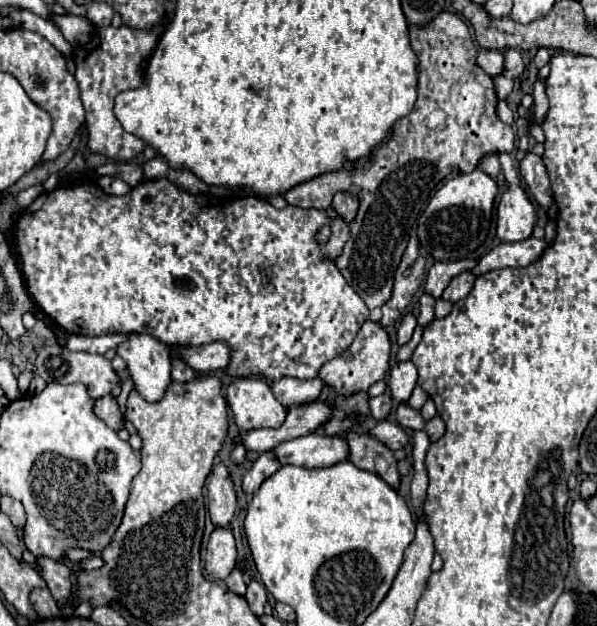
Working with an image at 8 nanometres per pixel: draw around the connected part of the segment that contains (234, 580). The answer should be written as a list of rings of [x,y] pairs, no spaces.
[[[234,570],[224,582],[226,582],[226,586],[228,586],[234,594],[244,596],[244,592],[246,592],[246,584],[244,584],[244,580],[242,580],[242,572],[240,572],[240,570]]]

